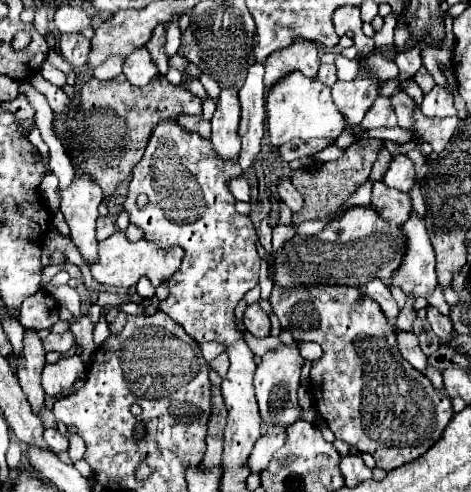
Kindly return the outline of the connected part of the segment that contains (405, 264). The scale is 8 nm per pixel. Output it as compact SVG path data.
M412 210L410 218L402 224L402 234L406 240L406 252L388 284L402 288L402 292L412 298L430 296L438 286L434 272L434 248L424 220L416 214L416 210Z

